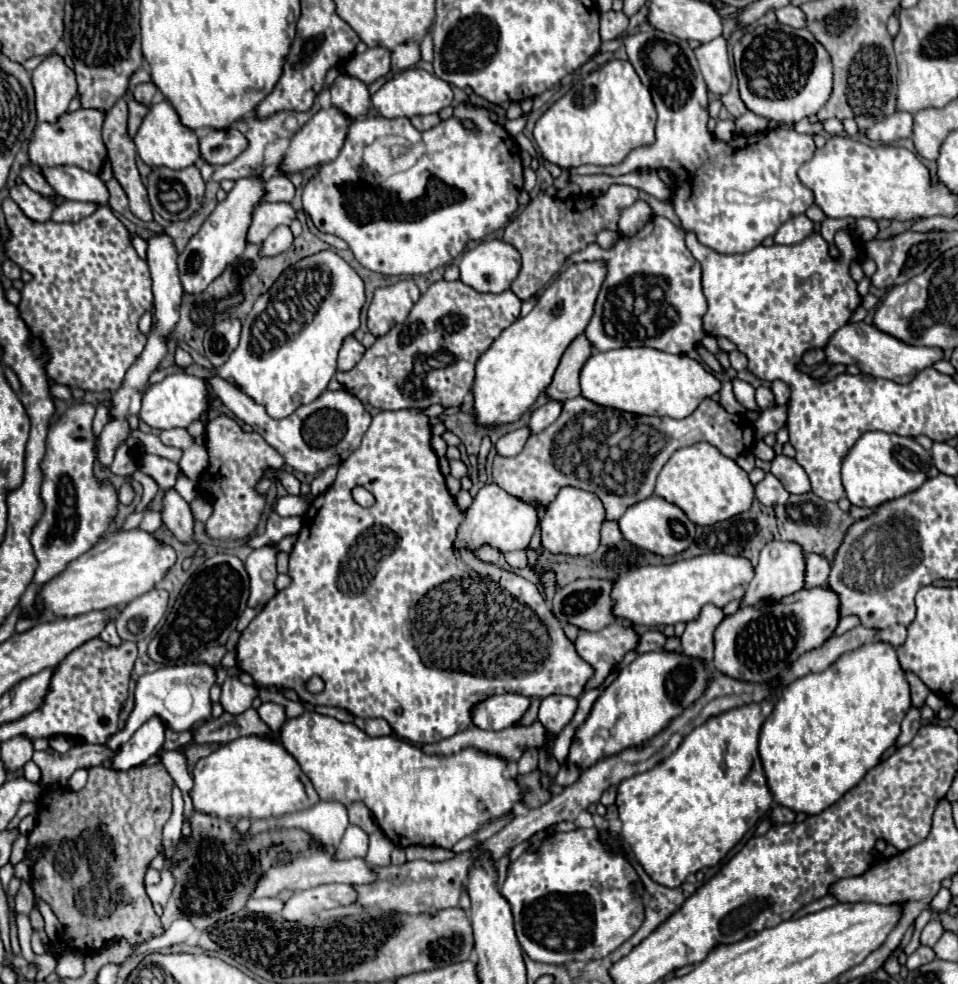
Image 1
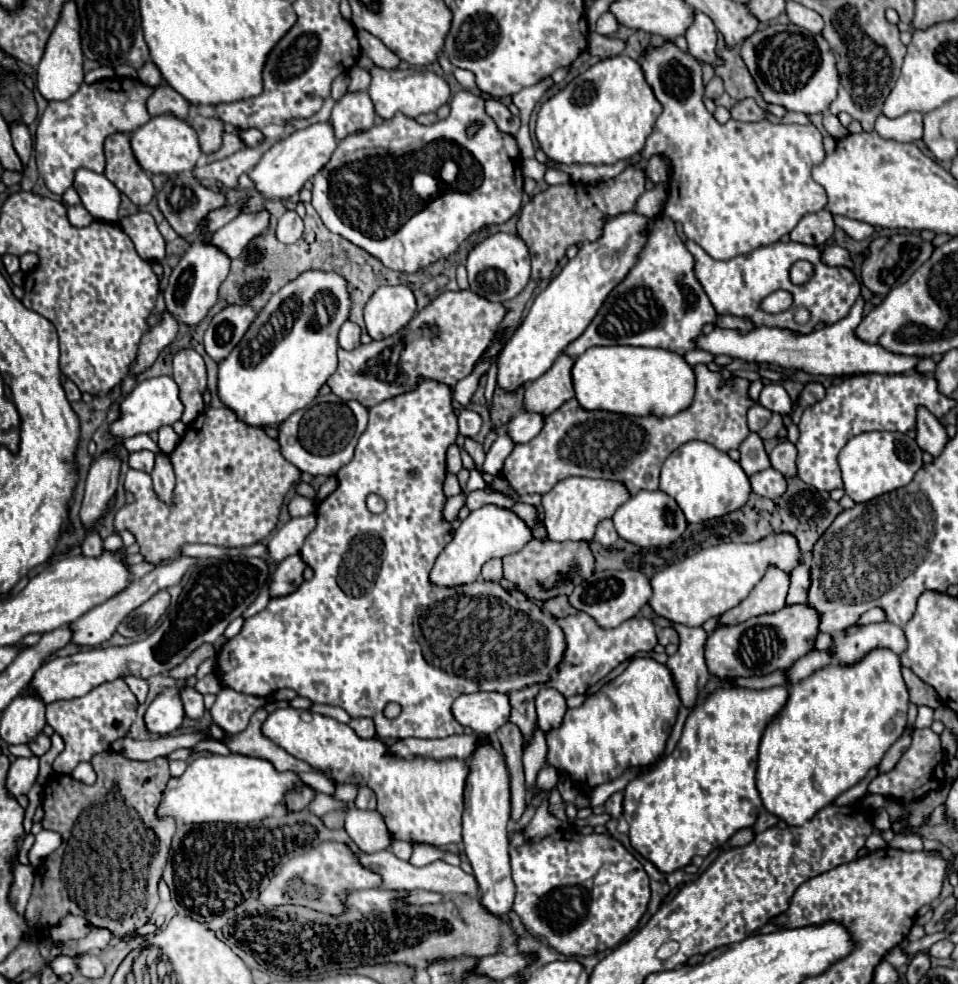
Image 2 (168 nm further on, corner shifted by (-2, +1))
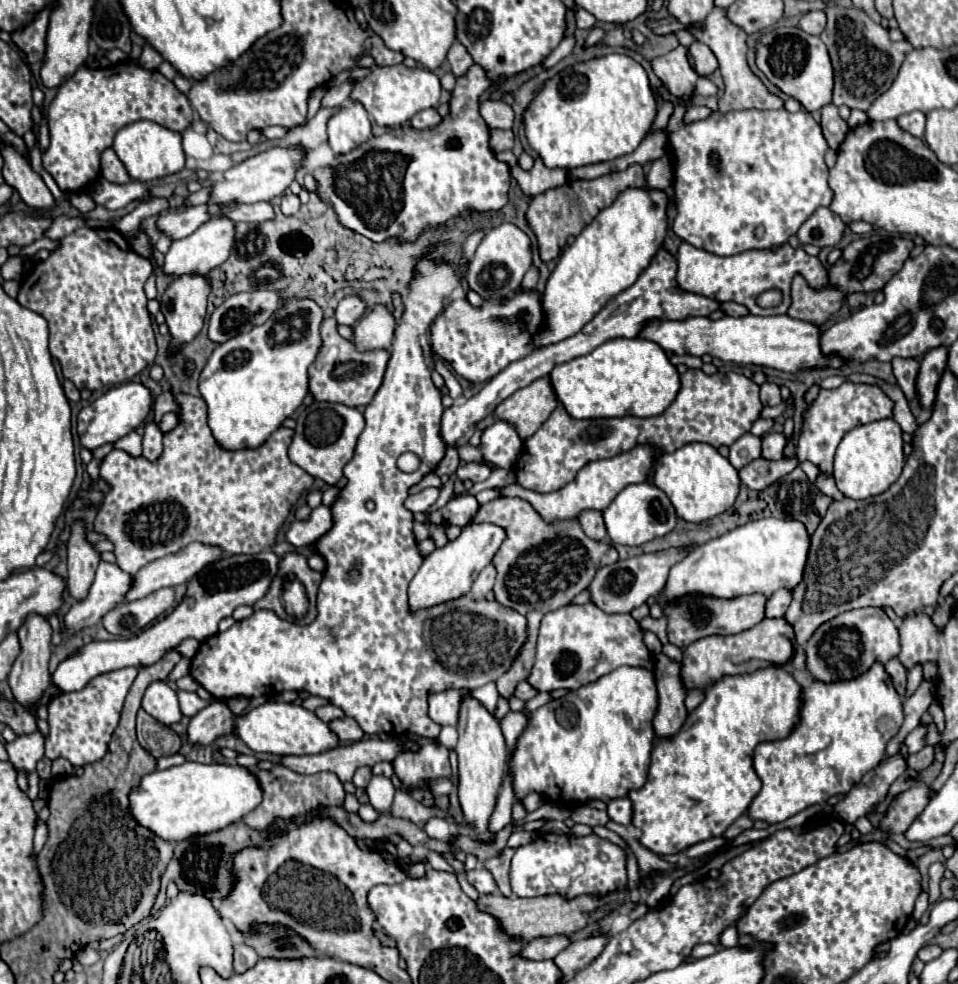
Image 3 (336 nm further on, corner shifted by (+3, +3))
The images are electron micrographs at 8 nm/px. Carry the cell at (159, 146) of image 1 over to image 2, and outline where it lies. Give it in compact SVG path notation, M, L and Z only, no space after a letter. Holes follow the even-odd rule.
M172 113L152 117L148 123L138 127L132 133L132 151L134 151L138 163L140 163L140 167L144 171L148 171L148 173L164 173L164 175L192 171L198 157L202 155L196 131L184 119L178 119Z

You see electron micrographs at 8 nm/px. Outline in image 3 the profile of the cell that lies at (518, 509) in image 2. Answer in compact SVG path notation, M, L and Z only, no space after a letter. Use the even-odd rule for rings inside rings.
M499 497L481 505L473 521L493 523L505 529L507 537L491 561L497 569L493 593L495 601L515 609L527 619L527 639L511 667L497 679L499 693L509 699L517 681L525 681L529 669L533 667L535 641L541 617L549 611L569 605L577 593L591 585L597 569L615 563L619 555L613 545L587 537L577 519L547 523L529 501L519 497Z

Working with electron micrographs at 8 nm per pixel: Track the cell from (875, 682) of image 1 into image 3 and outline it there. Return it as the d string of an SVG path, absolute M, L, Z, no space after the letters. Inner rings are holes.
M875 663L867 673L853 681L837 681L837 683L821 683L815 681L809 689L803 689L803 707L801 721L793 729L787 739L759 743L755 749L755 771L763 781L761 791L753 799L747 809L747 815L755 821L779 823L795 813L825 803L829 797L845 795L853 785L861 781L861 777L875 769L885 759L885 745L897 733L903 723L903 701L893 689L889 675L885 673L881 663Z

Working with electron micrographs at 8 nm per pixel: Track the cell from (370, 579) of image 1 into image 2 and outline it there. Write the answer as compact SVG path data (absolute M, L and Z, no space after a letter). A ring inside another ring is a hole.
M434 381L420 383L416 391L382 401L370 409L370 423L366 431L360 435L354 457L348 465L344 465L338 471L336 491L318 503L318 509L316 509L318 523L314 531L306 537L300 549L300 557L314 571L314 577L310 581L304 581L294 593L270 599L266 609L246 619L242 631L222 647L222 651L218 653L216 673L222 677L222 683L226 687L248 693L248 695L258 695L258 697L270 697L278 689L288 687L288 689L294 689L300 697L310 699L312 703L336 705L336 707L342 707L350 717L374 719L378 739L388 741L388 739L408 739L408 737L442 739L450 735L460 735L464 733L462 725L452 715L452 703L454 699L458 699L458 695L476 693L476 691L512 693L512 691L520 691L530 685L536 685L536 683L548 683L556 675L558 665L562 663L564 653L566 653L566 637L564 637L564 631L558 627L556 619L552 615L546 615L538 603L522 595L510 595L498 581L474 581L474 583L456 585L456 587L438 587L430 581L430 571L432 571L436 557L442 553L444 545L448 545L454 537L452 525L442 515L442 509L446 503L442 485L446 477L446 449L456 441L456 435L458 435L458 425L456 425L456 415L452 411L450 387L442 383L434 383ZM370 493L376 493L386 501L384 513L374 515L366 509L366 497ZM390 701L402 707L402 713L396 719L384 717L384 707Z

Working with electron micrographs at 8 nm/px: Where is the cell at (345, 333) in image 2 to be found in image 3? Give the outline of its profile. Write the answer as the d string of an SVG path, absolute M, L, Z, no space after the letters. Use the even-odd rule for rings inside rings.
M347 295L339 301L335 317L337 317L337 323L351 327L365 311L367 311L367 303L359 295Z

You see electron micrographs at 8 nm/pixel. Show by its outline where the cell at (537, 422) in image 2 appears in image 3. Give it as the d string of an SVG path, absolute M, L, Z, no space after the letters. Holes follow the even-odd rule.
M495 421L483 431L479 449L485 461L493 463L495 467L513 469L523 453L523 441L521 437L517 437L517 431L509 423Z

